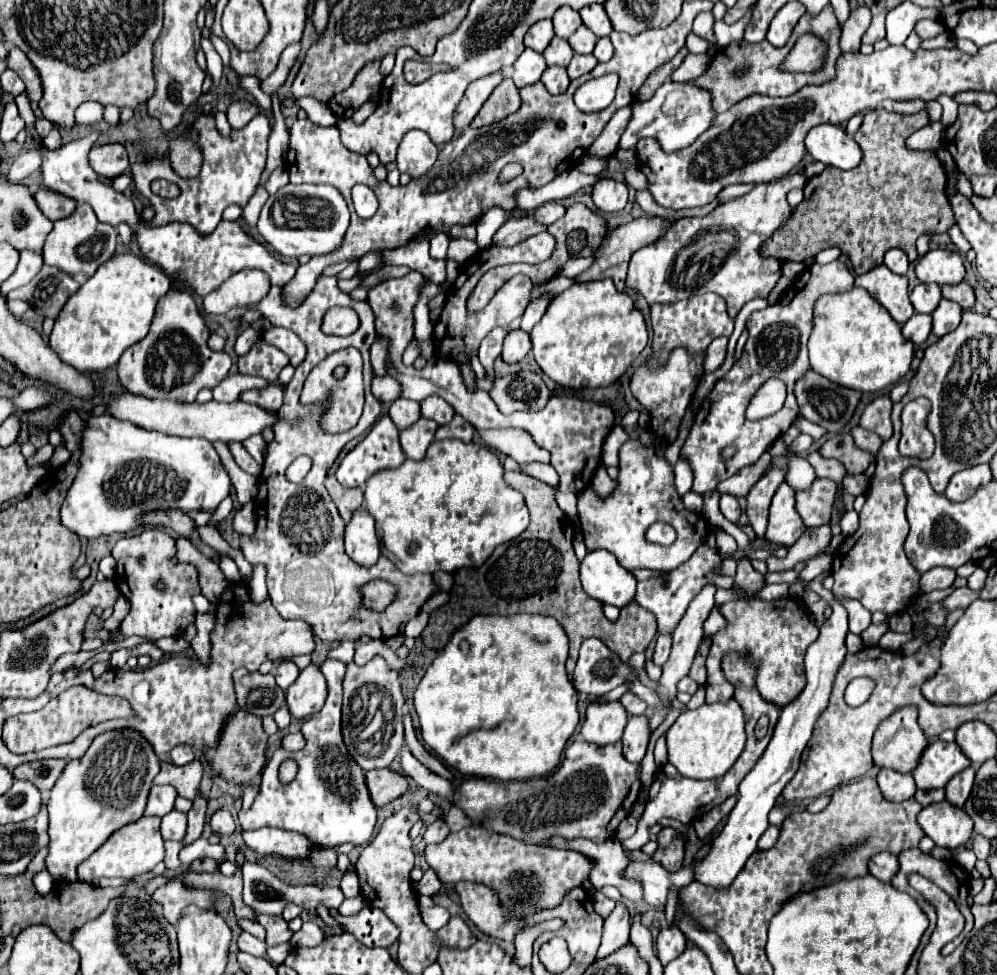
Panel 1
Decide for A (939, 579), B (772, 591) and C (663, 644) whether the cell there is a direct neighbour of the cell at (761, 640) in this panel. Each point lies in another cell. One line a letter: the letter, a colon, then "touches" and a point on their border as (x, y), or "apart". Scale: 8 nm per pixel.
A: apart
B: touches (770, 600)
C: apart

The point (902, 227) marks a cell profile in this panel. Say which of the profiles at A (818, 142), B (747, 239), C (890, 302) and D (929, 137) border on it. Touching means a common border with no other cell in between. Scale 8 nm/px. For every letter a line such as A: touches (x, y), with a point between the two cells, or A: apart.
A: touches (856, 165)
B: touches (769, 236)
C: touches (870, 269)
D: touches (918, 149)

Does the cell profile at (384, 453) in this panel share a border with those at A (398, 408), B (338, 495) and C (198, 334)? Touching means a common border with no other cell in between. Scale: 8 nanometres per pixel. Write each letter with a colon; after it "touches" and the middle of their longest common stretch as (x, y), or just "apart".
A: touches (393, 422)
B: touches (345, 486)
C: apart

